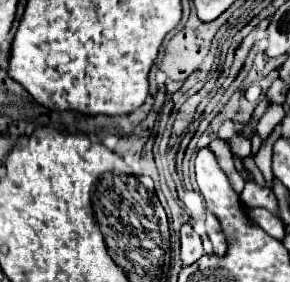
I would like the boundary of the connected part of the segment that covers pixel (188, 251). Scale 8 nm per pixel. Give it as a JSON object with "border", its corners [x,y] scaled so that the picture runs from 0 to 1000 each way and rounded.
{"border":[[[634,794],[634,801],[621,809],[621,851],[628,851],[628,872],[621,872],[628,936],[634,936],[634,943],[655,943],[655,936],[669,936],[669,929],[697,908],[697,851],[690,851],[690,837],[662,816],[655,794]]]}

